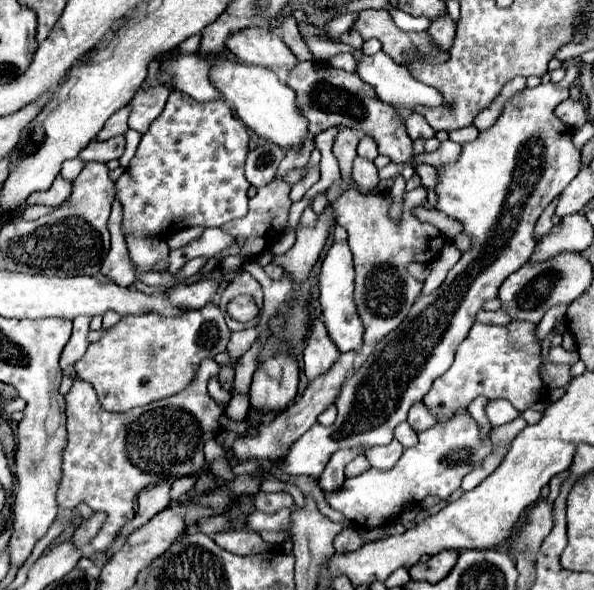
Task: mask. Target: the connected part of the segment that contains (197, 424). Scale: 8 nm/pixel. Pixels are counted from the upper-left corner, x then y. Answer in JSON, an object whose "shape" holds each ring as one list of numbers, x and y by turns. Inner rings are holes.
{"shape":[[204,359,200,363,200,369,196,371,196,377,192,379,192,385,188,389,182,389,180,393,172,397,164,397,160,401,154,401,144,407,130,409,126,413,110,413,106,411,92,385,86,381,74,381,72,389,64,395,66,399,66,431,68,431,68,443,62,453,62,479,58,485,56,501,58,507,76,507,78,503,86,503,90,509,104,511,108,515,106,523,98,531,98,535,92,539,94,551,110,551,112,545,116,543,116,537,120,529,132,521,134,517,134,499,136,495,146,489,148,485,156,483,160,477,184,477,184,475,194,475,204,469,204,441,214,439,220,433,218,427,218,417,224,413,224,407,216,405,216,401,208,395,206,385,212,375,218,375,220,367,214,359]]}

